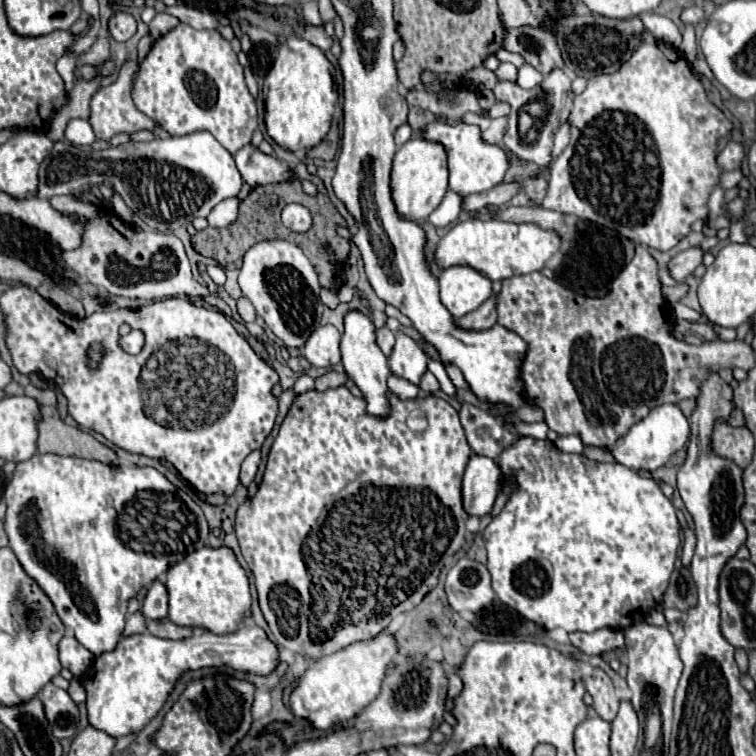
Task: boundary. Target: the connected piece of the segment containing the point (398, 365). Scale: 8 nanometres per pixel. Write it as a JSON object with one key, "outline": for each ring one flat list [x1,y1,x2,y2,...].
{"outline":[[397,332,395,336,397,336,397,342,389,356,391,374,419,386,423,374,427,372,427,356,415,344,415,340,411,336,401,334,401,332]]}

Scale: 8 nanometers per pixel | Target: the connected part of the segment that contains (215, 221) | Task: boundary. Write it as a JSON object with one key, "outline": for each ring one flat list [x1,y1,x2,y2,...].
{"outline":[[227,198,225,202,219,202,207,216,209,226,215,226,215,228,229,226,237,218,237,206,239,206,237,198]]}

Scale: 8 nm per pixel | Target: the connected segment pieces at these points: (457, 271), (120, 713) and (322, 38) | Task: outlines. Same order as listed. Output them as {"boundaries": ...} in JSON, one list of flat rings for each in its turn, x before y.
{"boundaries":[[[451,266,439,276,439,292,443,306,461,318,477,310,485,300,493,296,491,280,469,266]],[[247,624,233,634,205,632,185,640,163,640,153,634,131,634,117,642,111,652,95,658,83,678,87,692,89,726,113,738,139,732,165,704,173,684,185,670,229,664,235,670,269,674,277,666,277,646,255,624]],[[305,26,303,28,303,34,301,34,301,38,305,38,307,42,311,42,313,46,317,46,317,48,321,48,323,52,327,52,329,48,331,48,331,38,325,34,325,30,323,28,313,28,313,26]]]}

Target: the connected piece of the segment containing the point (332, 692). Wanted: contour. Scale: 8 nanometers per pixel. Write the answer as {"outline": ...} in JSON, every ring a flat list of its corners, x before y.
{"outline":[[381,632,371,640,355,642,331,656,313,662,291,692,289,708,293,716,297,720,307,720,313,730,329,730,341,722,351,720,357,712,363,710,363,706,377,698,385,670,395,654,397,644,393,636]]}

